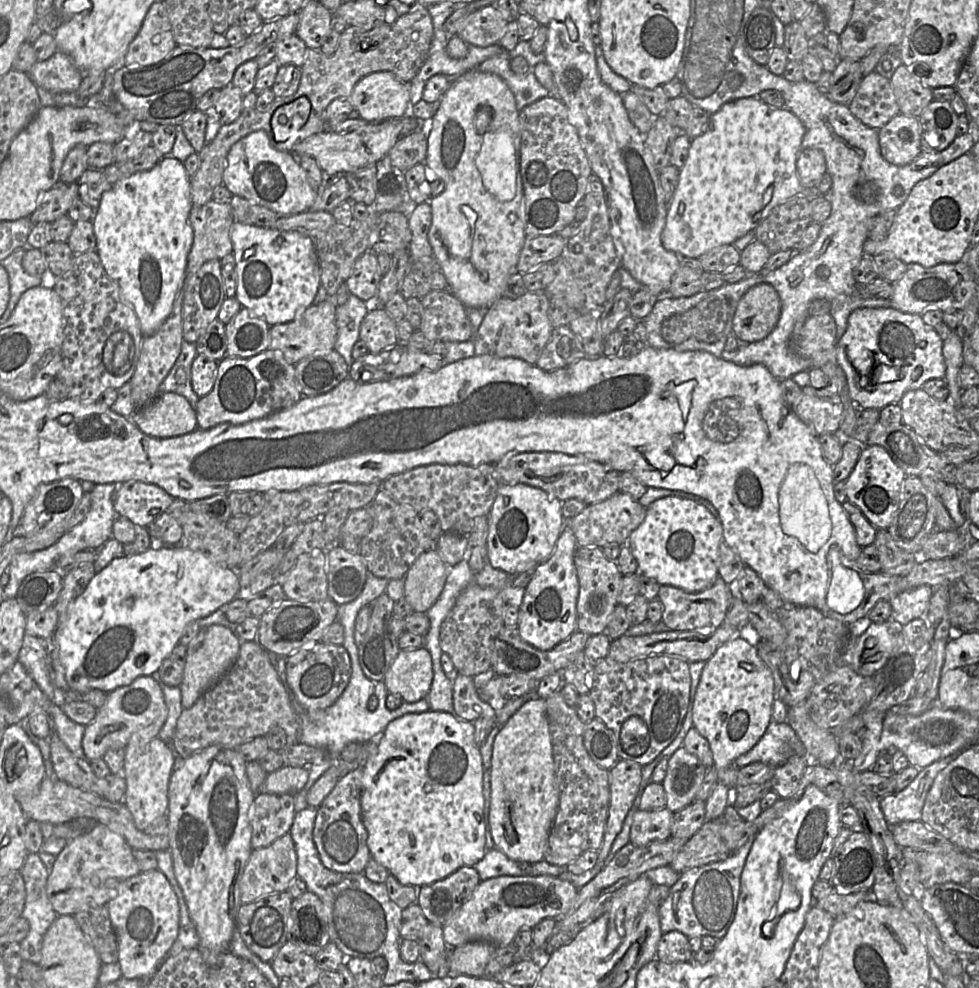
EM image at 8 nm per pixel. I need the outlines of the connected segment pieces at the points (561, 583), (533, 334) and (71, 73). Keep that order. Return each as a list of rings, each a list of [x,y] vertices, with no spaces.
[[[565,523],[552,555],[536,567],[532,579],[525,588],[519,611],[518,631],[525,642],[540,651],[551,650],[577,630],[576,605],[579,581],[574,564],[577,548],[574,533]]]
[[[526,291],[516,299],[502,297],[495,301],[487,308],[484,320],[474,335],[475,355],[520,358],[535,364],[554,329],[548,316],[549,300],[544,292]]]
[[[57,51],[45,61],[37,61],[27,73],[37,87],[52,93],[77,92],[84,74],[71,57]]]

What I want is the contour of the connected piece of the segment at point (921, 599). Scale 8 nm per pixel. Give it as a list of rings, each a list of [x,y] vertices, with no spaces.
[[[920,585],[905,590],[889,600],[892,613],[890,619],[902,625],[918,618],[928,610],[933,588],[929,585]]]

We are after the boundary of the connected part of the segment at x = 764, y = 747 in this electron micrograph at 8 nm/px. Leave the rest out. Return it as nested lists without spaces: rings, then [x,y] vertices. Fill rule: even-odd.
[[[772,720],[755,746],[735,759],[735,765],[740,768],[762,762],[776,768],[792,755],[806,756],[804,744],[789,723]]]

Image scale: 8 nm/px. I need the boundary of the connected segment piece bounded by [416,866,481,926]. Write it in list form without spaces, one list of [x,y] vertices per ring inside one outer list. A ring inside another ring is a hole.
[[[464,866],[442,880],[420,887],[416,903],[429,923],[443,926],[470,897],[480,881],[474,867]]]

